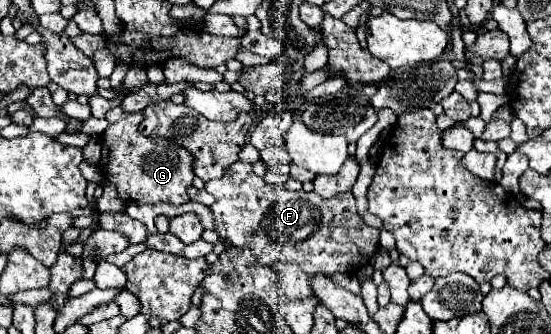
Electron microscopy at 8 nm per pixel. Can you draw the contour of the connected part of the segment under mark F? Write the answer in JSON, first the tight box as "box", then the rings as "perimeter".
{"box":[205,161,379,277],"perimeter":[[[235,161],[221,179],[205,183],[205,189],[215,195],[215,203],[209,207],[215,221],[215,231],[221,239],[235,247],[249,247],[261,265],[273,265],[279,259],[291,259],[301,265],[301,269],[313,277],[315,273],[357,273],[379,247],[379,229],[369,227],[355,211],[353,195],[339,193],[339,197],[319,197],[317,193],[287,191],[285,187],[269,187],[261,177],[251,171],[249,163]]]}

